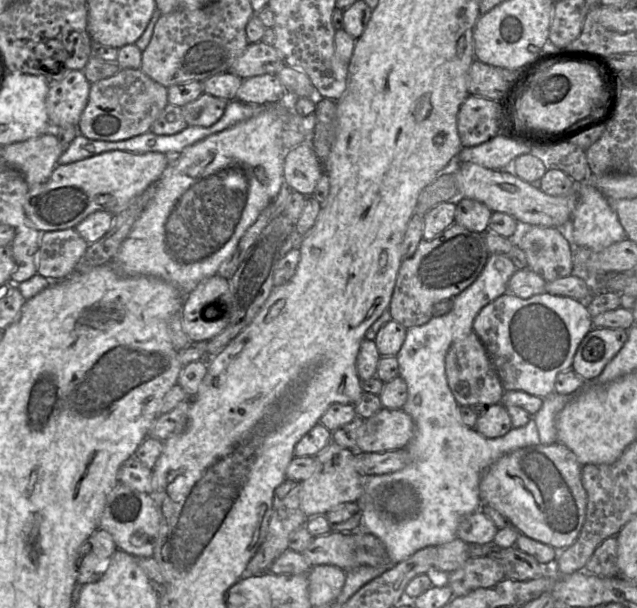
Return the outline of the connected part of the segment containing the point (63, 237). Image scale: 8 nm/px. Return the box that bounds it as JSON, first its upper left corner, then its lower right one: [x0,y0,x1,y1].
[37,228,88,281]

